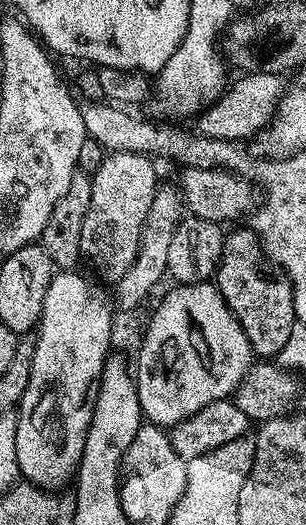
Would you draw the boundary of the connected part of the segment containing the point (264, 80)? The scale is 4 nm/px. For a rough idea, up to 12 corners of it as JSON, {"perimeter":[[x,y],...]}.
{"perimeter":[[243,73],[193,119],[193,133],[235,142],[274,119],[284,82]]}

